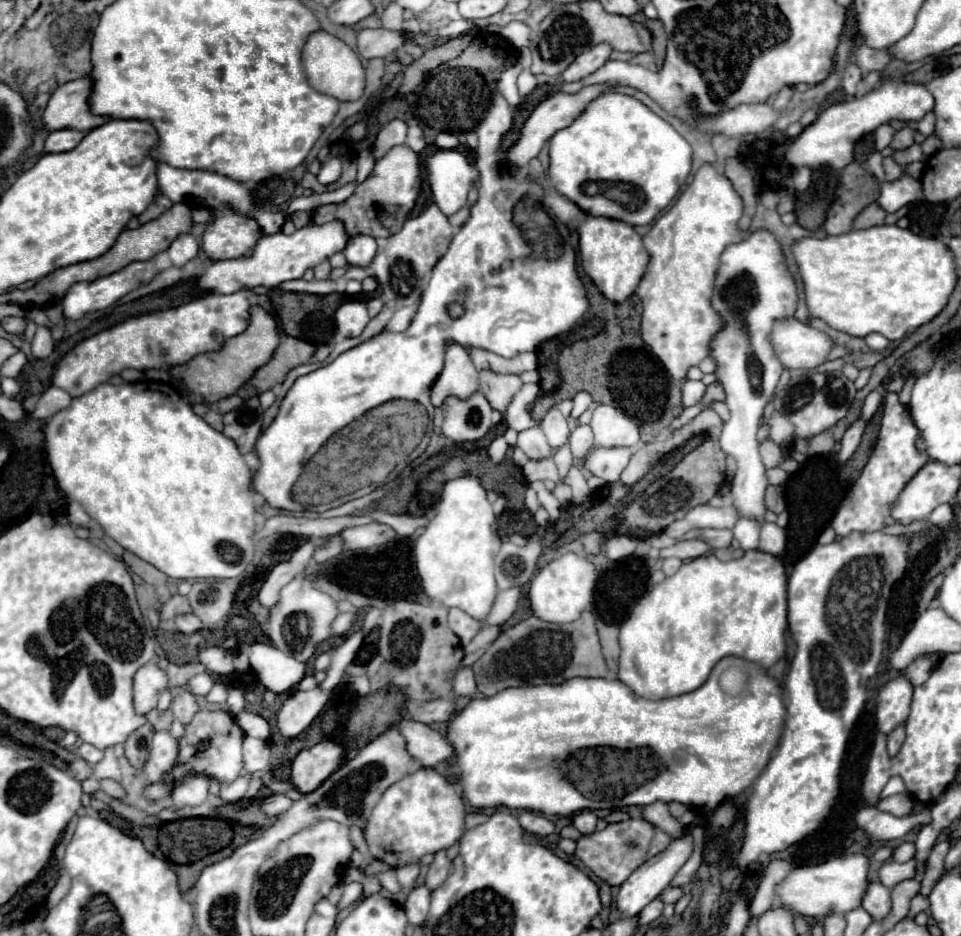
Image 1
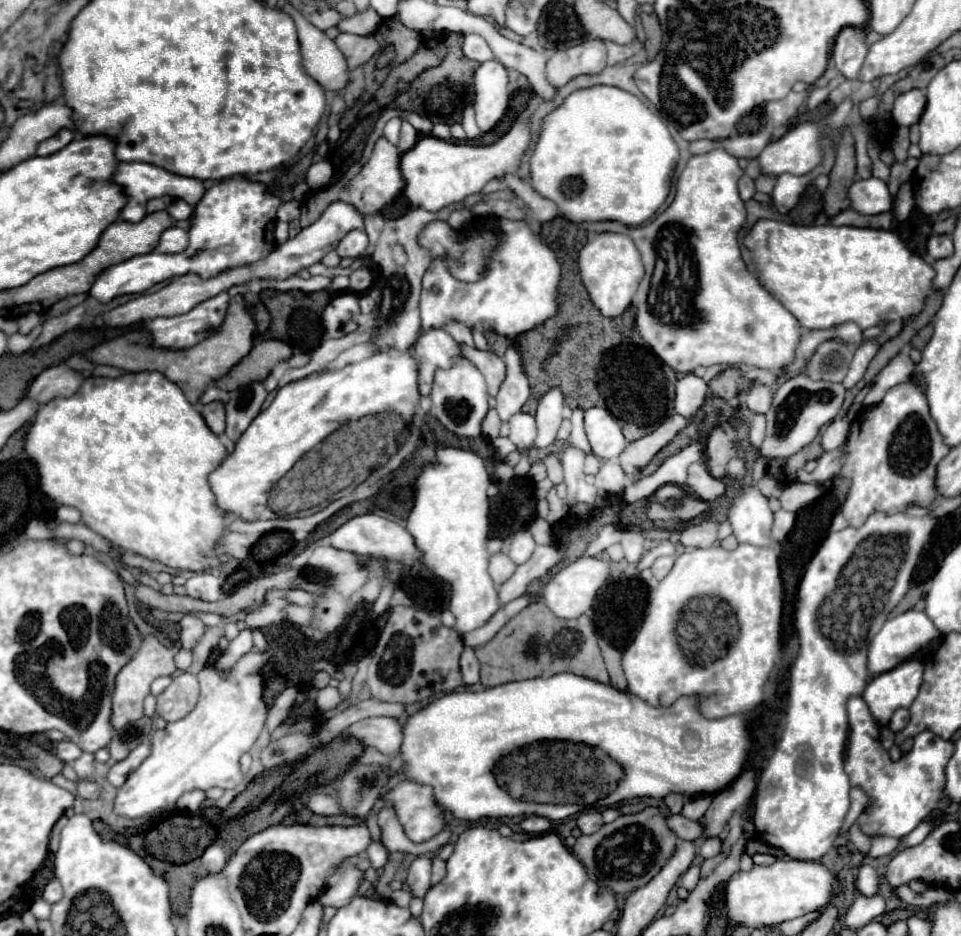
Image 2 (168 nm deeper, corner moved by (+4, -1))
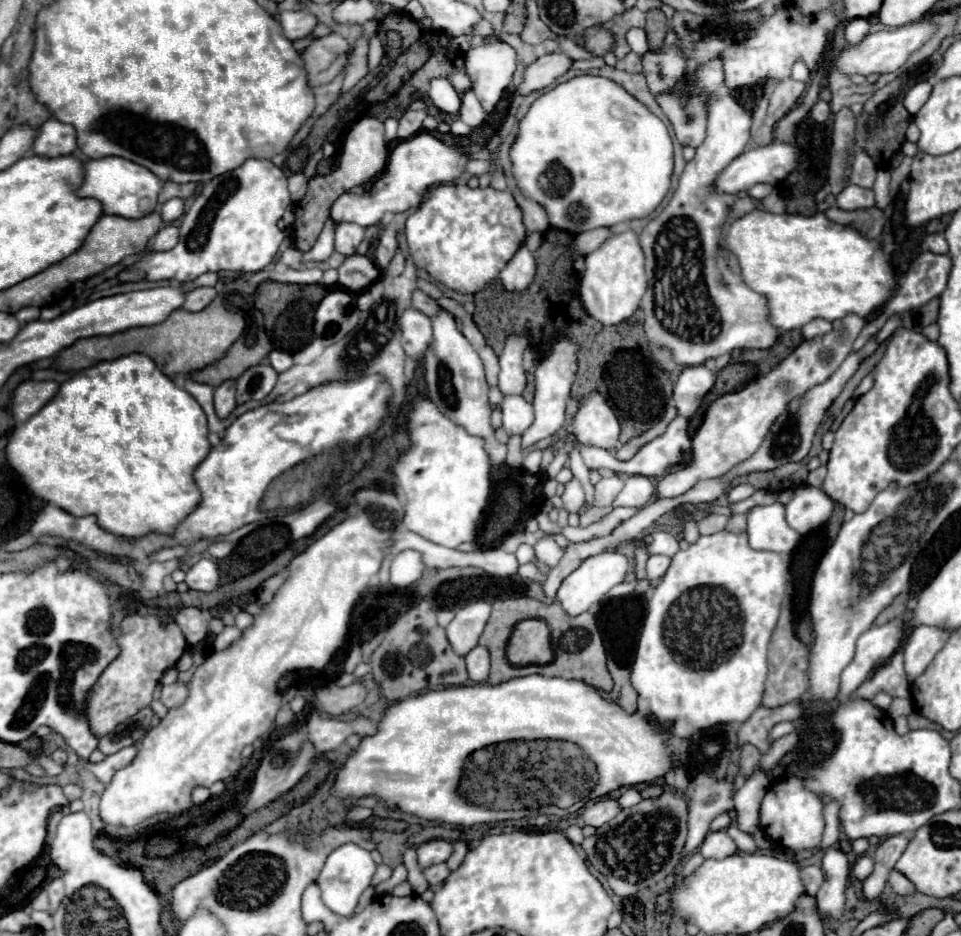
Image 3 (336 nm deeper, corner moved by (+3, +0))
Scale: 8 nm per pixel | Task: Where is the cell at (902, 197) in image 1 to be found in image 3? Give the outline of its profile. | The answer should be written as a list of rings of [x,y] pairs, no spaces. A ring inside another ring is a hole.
[[[848,184],[838,196],[836,196],[836,206],[842,210],[860,210],[860,208],[870,208],[874,206],[874,192],[860,188],[856,184]]]

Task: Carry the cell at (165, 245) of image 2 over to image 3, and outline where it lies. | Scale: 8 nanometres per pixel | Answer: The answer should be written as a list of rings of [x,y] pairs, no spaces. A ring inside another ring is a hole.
[[[168,224],[164,226],[154,238],[152,238],[152,250],[162,252],[162,250],[172,250],[178,242],[178,228]]]

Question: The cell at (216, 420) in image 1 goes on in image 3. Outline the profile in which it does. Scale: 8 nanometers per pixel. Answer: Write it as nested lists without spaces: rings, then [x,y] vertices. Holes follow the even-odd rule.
[[[226,380],[214,390],[214,406],[220,418],[226,418],[236,408],[236,380]]]

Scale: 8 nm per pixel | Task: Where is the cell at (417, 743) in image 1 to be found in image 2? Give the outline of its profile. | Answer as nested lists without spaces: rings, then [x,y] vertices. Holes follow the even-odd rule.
[[[371,717],[353,723],[345,735],[361,739],[363,745],[375,747],[383,755],[399,755],[403,743],[403,725],[391,717]]]

